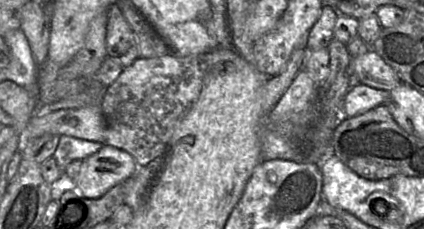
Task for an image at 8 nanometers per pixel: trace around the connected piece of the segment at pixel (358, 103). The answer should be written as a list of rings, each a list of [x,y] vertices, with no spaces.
[[[359,83],[347,91],[342,103],[341,115],[347,118],[364,113],[385,104],[389,96],[389,90],[376,89]]]

